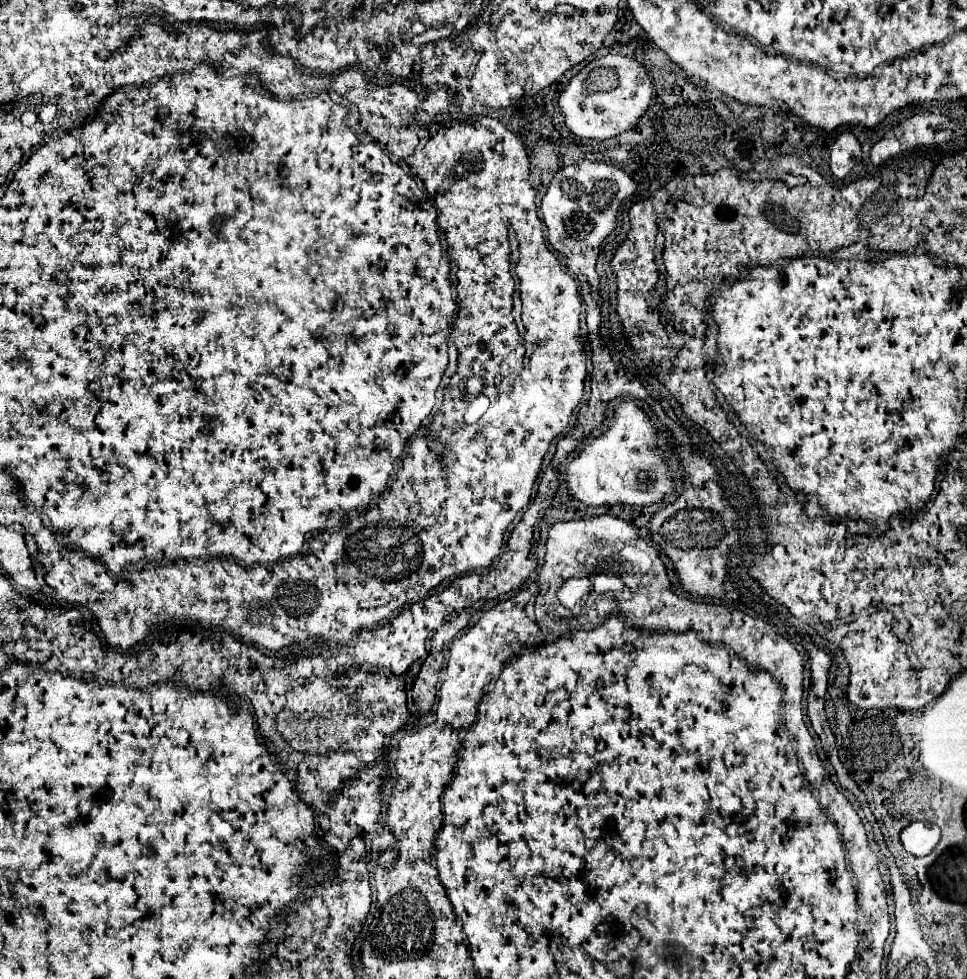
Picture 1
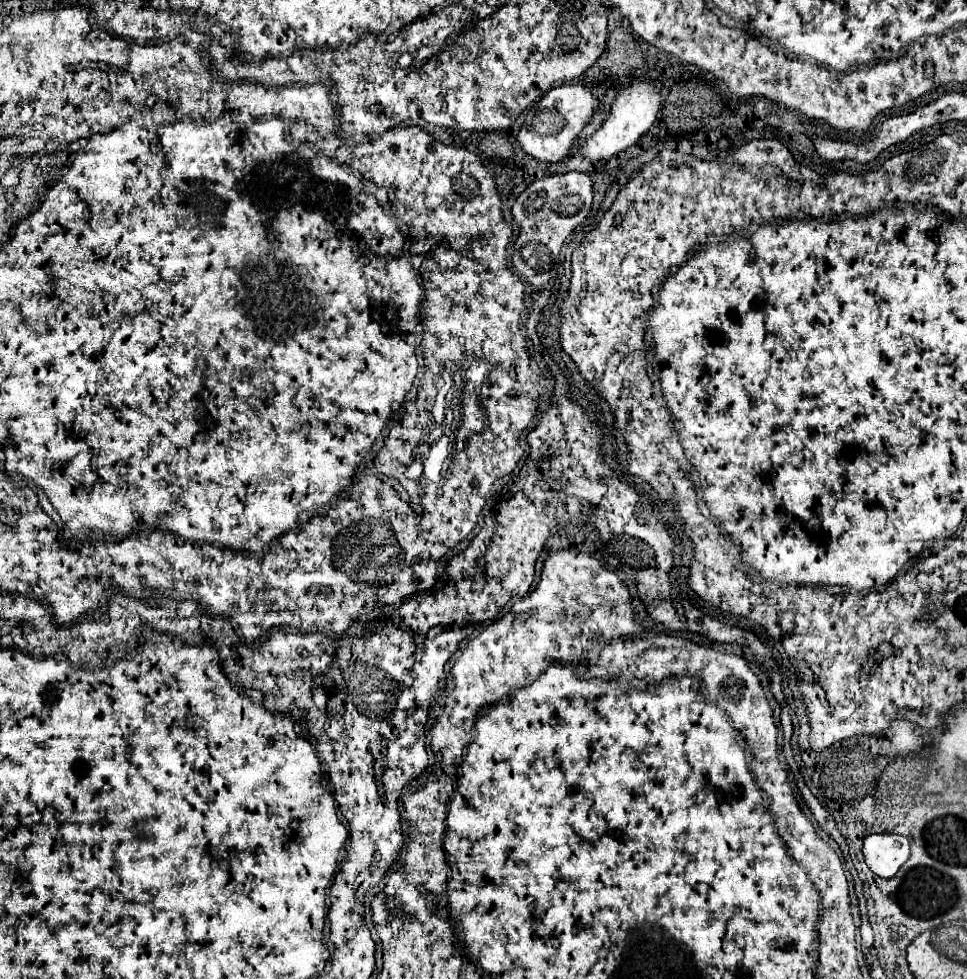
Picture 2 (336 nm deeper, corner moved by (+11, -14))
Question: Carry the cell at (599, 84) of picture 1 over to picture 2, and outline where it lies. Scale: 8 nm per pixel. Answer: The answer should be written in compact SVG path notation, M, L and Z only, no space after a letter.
M566 83L560 85L552 91L548 91L536 105L534 109L528 111L526 123L522 125L518 133L518 143L522 149L532 155L538 161L562 161L570 157L570 149L580 135L580 131L592 121L594 113L598 109L598 99L594 97L590 87L578 85L578 83Z

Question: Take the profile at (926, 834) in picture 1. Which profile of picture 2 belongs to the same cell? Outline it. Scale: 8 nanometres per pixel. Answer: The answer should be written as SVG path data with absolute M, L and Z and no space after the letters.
M874 833L864 839L864 859L866 865L878 877L892 877L910 857L910 843L902 835L894 833Z

